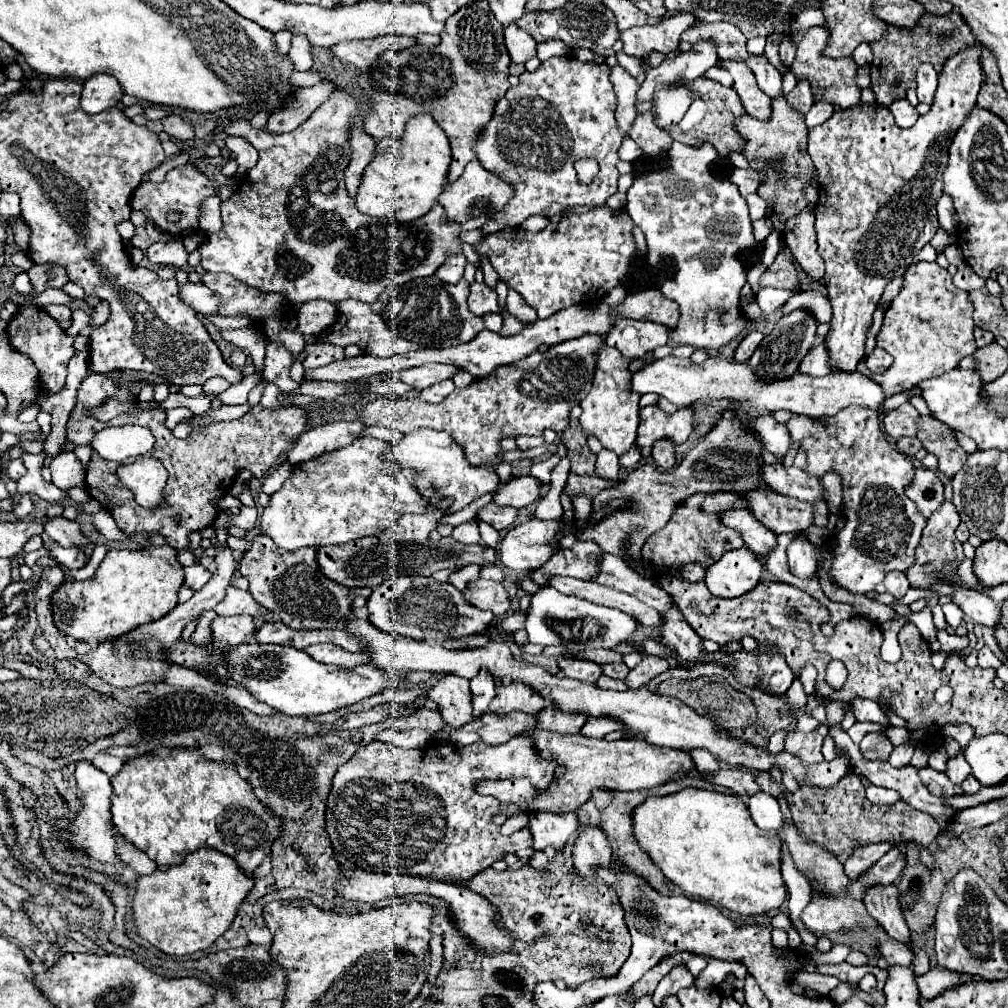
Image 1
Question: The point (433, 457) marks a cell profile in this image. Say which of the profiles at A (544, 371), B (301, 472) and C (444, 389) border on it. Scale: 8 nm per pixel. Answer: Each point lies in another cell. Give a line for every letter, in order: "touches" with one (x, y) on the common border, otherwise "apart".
A: touches (453, 441)
B: touches (407, 469)
C: apart

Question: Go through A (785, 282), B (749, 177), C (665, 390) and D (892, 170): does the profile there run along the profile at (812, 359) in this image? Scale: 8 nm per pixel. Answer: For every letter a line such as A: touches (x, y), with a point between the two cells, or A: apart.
A: apart
B: apart
C: touches (812, 375)
D: touches (827, 356)

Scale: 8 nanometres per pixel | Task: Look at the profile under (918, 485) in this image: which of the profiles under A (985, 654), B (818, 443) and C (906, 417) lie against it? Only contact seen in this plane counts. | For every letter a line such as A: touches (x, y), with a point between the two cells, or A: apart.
A: apart
B: touches (911, 499)
C: apart

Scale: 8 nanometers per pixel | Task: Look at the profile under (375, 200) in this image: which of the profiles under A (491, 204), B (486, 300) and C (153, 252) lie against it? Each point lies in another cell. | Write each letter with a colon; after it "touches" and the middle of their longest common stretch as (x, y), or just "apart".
A: touches (440, 192)
B: apart
C: apart

